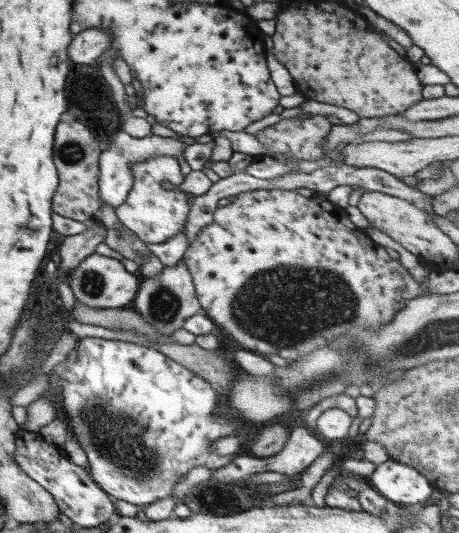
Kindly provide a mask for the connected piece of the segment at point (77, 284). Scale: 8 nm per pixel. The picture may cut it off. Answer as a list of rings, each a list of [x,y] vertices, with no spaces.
[[[94,253],[69,274],[67,284],[73,290],[75,298],[86,306],[92,308],[128,308],[132,305],[138,292],[140,279],[139,274],[128,272],[120,260]]]

